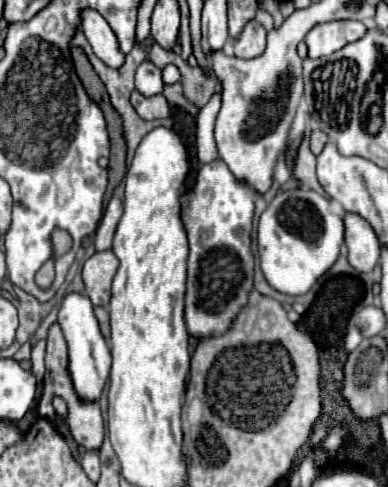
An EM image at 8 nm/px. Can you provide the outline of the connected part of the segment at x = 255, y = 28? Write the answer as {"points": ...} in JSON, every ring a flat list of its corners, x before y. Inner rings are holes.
{"points":[[251,19,235,43,235,57,251,59,255,55,261,55,265,47,265,35,265,27,257,19]]}

